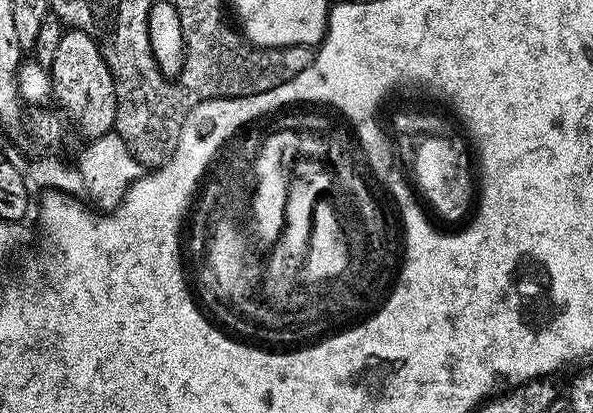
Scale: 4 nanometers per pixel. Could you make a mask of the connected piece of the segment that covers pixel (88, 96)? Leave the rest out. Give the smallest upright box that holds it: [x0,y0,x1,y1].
[51,32,117,140]

